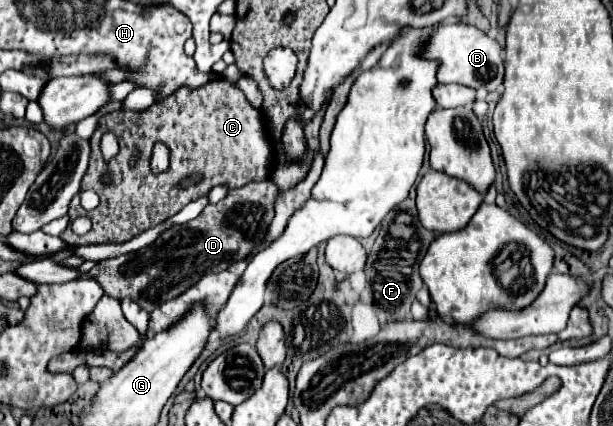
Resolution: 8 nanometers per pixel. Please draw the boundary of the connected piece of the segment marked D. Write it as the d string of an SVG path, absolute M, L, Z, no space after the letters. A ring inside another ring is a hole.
M271 180L251 182L239 190L231 190L215 206L209 204L199 214L199 218L181 226L173 226L143 250L101 260L87 272L87 276L95 278L107 296L117 300L131 298L147 312L153 312L165 300L185 292L201 276L221 272L229 264L247 258L251 250L259 246L269 222L273 220L275 194L277 186Z

